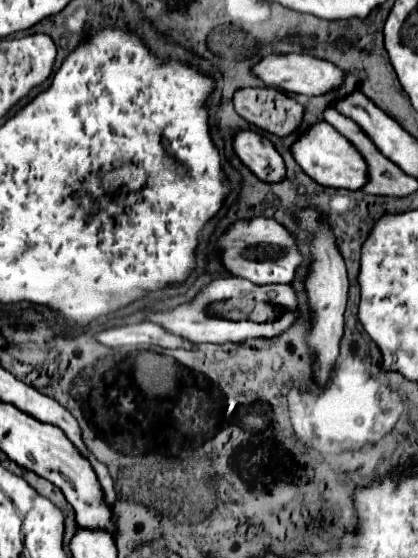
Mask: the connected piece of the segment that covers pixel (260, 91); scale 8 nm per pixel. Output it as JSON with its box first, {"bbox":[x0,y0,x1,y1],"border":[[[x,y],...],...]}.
{"bbox":[232,88,302,136],"border":[[[240,88],[232,102],[242,118],[276,136],[292,134],[302,120],[302,106],[276,88]]]}

